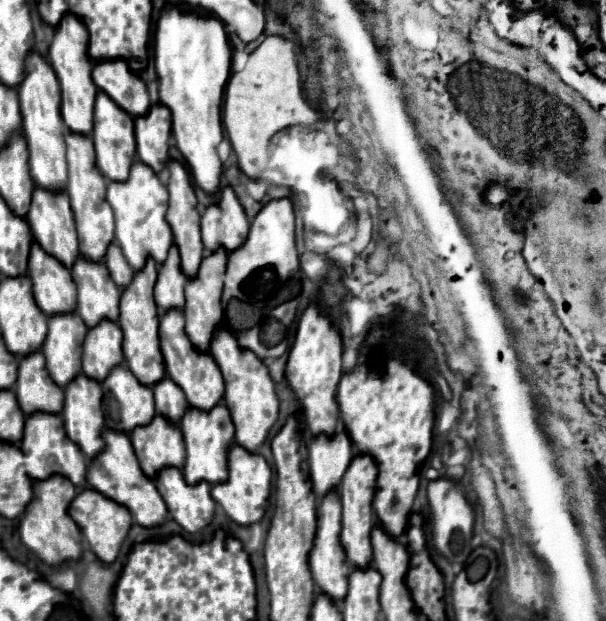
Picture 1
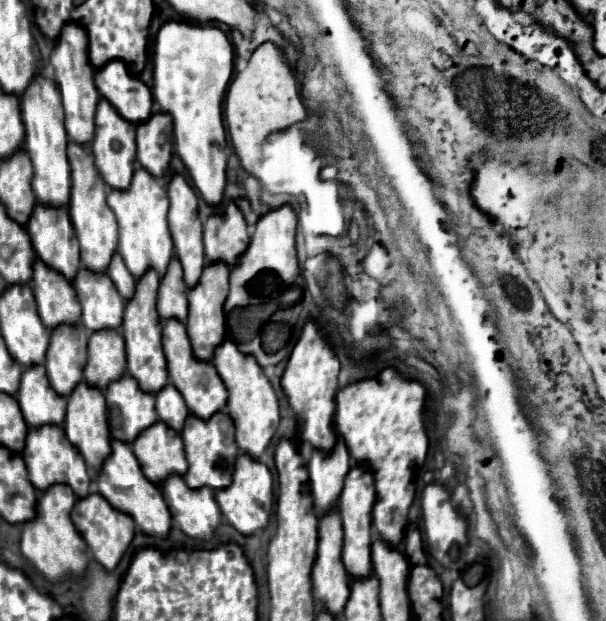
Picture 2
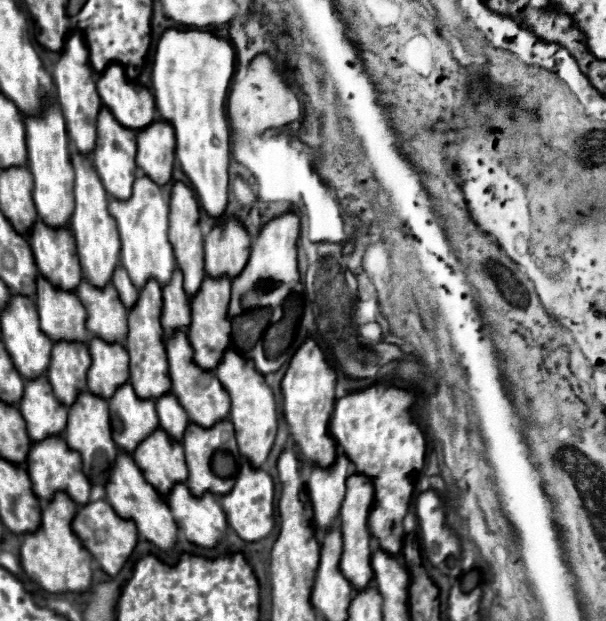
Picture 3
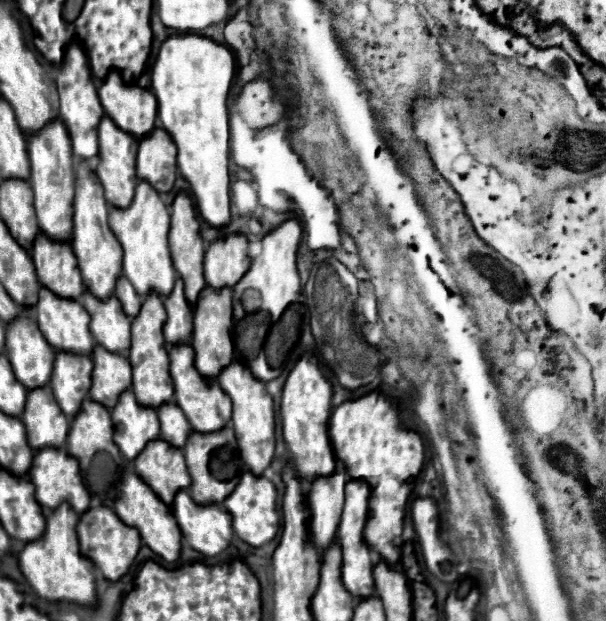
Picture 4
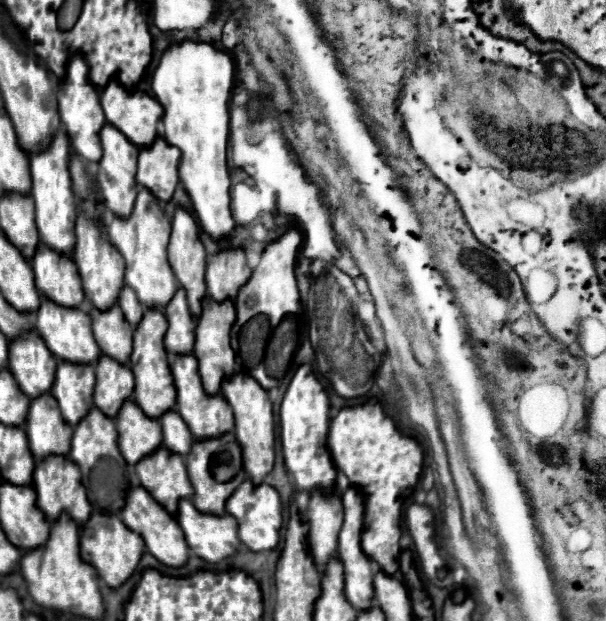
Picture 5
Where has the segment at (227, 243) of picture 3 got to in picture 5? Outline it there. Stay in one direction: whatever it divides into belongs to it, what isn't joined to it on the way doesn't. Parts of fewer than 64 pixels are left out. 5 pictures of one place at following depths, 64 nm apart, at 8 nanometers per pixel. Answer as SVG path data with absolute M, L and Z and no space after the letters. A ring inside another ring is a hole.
M224 248L210 256L206 266L206 292L214 300L236 298L238 288L250 278L252 270L248 268L246 254L242 248Z

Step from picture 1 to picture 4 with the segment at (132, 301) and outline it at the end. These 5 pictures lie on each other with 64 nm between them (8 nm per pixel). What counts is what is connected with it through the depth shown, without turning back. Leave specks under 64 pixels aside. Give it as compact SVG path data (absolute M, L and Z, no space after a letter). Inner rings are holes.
M152 290L144 298L138 316L132 318L132 330L130 330L132 338L130 338L128 362L132 366L132 392L140 404L152 406L152 408L158 408L162 402L170 402L174 396L174 386L168 372L170 362L166 352L166 340L162 332L164 320L166 320L166 310L164 310L162 298L158 296L158 292Z

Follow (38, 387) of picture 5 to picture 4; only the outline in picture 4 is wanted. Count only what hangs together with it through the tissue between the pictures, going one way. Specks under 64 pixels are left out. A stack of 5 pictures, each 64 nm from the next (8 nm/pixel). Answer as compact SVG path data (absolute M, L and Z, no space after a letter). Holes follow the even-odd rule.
M20 308L22 314L12 320L12 324L6 324L6 342L4 342L4 352L12 364L14 376L24 384L26 390L32 390L36 386L44 386L50 382L52 374L52 364L54 364L54 352L48 348L48 342L44 336L40 336L40 330L36 328L36 320L30 320L26 314L30 308Z

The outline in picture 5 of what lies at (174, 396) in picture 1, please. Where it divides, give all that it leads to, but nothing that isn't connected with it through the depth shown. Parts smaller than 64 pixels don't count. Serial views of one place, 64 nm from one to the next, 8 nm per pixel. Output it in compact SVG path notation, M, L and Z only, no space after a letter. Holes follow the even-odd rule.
M176 410L168 412L168 416L164 416L164 420L160 420L160 426L162 426L162 434L164 434L162 444L170 452L186 456L192 446L192 432L188 432L188 424L184 424L184 420L180 420L180 414Z

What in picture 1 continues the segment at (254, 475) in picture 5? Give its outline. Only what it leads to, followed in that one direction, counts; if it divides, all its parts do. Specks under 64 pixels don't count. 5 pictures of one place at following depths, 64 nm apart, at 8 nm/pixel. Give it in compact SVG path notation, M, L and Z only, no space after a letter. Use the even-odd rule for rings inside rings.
M218 326L212 336L210 354L214 356L224 378L224 404L232 416L234 440L238 446L254 452L266 440L272 424L278 420L278 398L274 392L272 376L266 364L254 352L240 348L238 340L222 326Z

